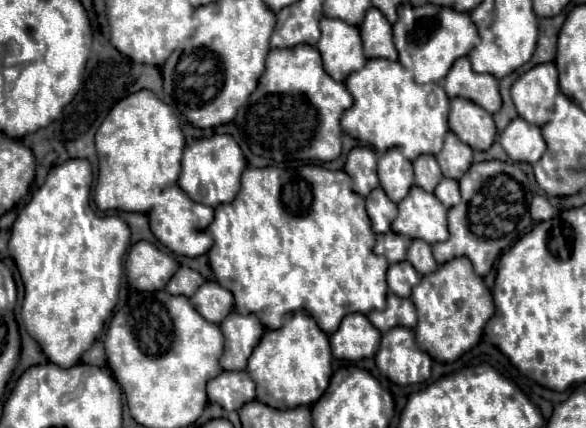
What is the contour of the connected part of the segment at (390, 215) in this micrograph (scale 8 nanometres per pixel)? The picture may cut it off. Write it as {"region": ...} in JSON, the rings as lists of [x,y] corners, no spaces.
{"region":[[[377,188],[367,196],[367,214],[371,220],[373,232],[383,234],[391,230],[391,222],[397,216],[397,204],[387,198],[385,190]]]}

